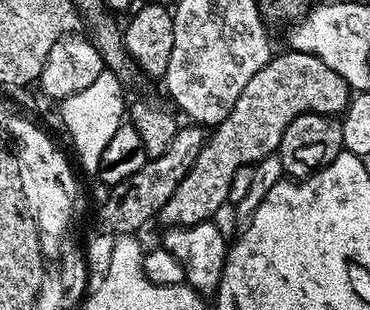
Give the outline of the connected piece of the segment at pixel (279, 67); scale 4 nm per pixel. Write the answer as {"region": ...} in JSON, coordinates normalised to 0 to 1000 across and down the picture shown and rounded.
{"region":[[[768,161],[759,181],[738,177],[732,194],[719,200],[665,271],[651,310],[641,316],[630,348],[616,361],[616,377],[570,416],[535,510],[524,510],[524,535],[514,535],[503,574],[481,587],[481,613],[470,613],[459,652],[438,665],[438,677],[427,687],[427,710],[435,710],[443,729],[470,735],[565,719],[581,700],[573,694],[603,658],[619,655],[616,629],[622,626],[622,587],[632,587],[632,548],[668,529],[686,535],[708,510],[738,500],[762,458],[773,413],[800,374],[822,361],[854,361],[862,371],[905,377],[941,345],[943,319],[941,271],[903,226],[892,226],[881,200],[870,200],[849,174]]]}

